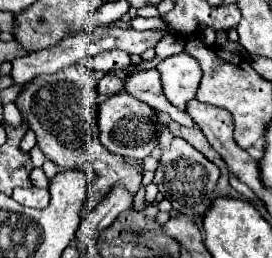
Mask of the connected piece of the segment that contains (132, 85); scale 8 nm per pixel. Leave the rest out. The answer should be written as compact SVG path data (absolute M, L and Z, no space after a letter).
M145 70L145 72L133 74L125 84L125 92L135 96L137 100L149 104L155 110L167 112L177 124L183 124L183 126L187 127L196 126L196 123L191 120L191 116L187 112L181 112L179 108L175 108L165 98L165 94L161 92L161 80L159 80L159 72L157 70Z

